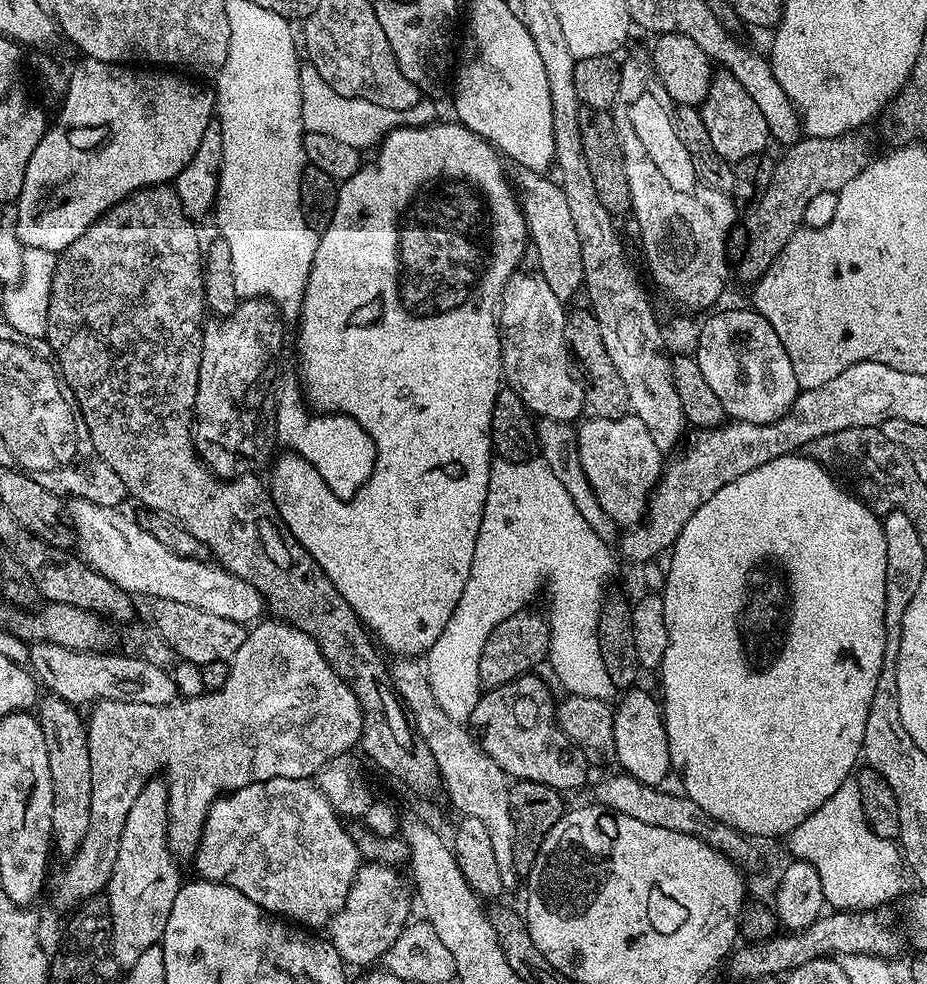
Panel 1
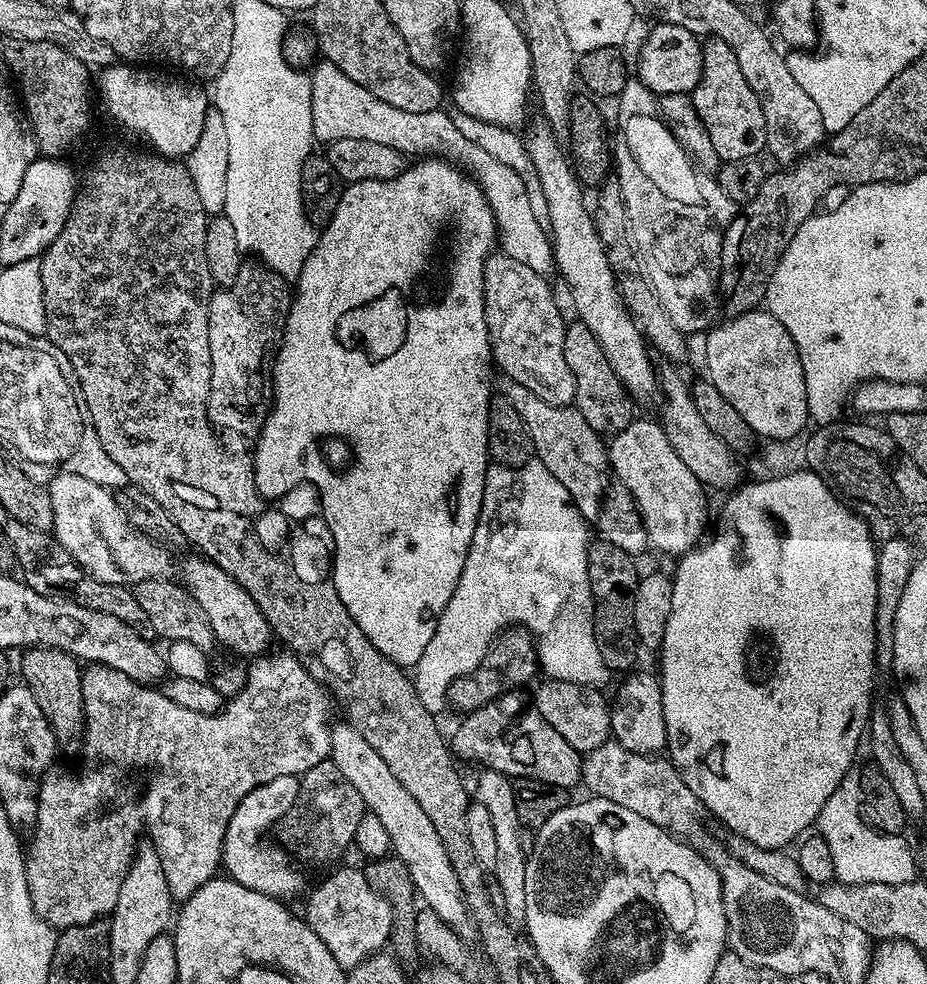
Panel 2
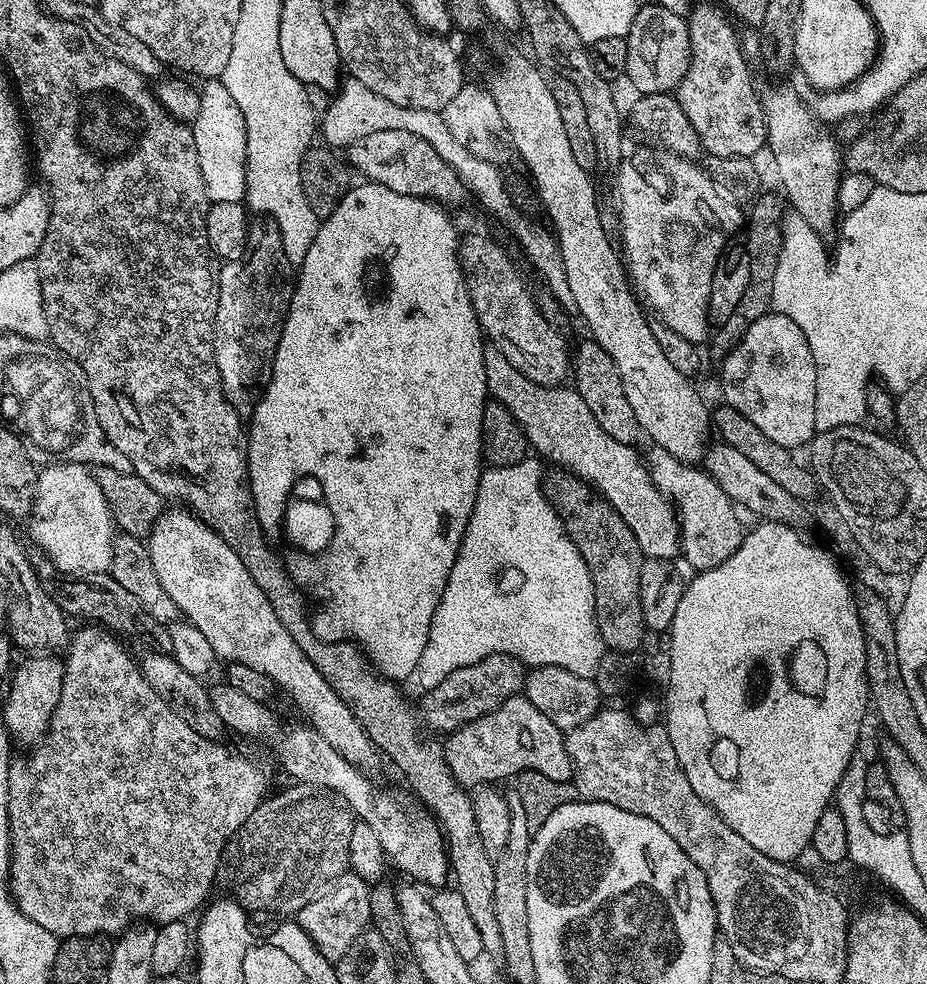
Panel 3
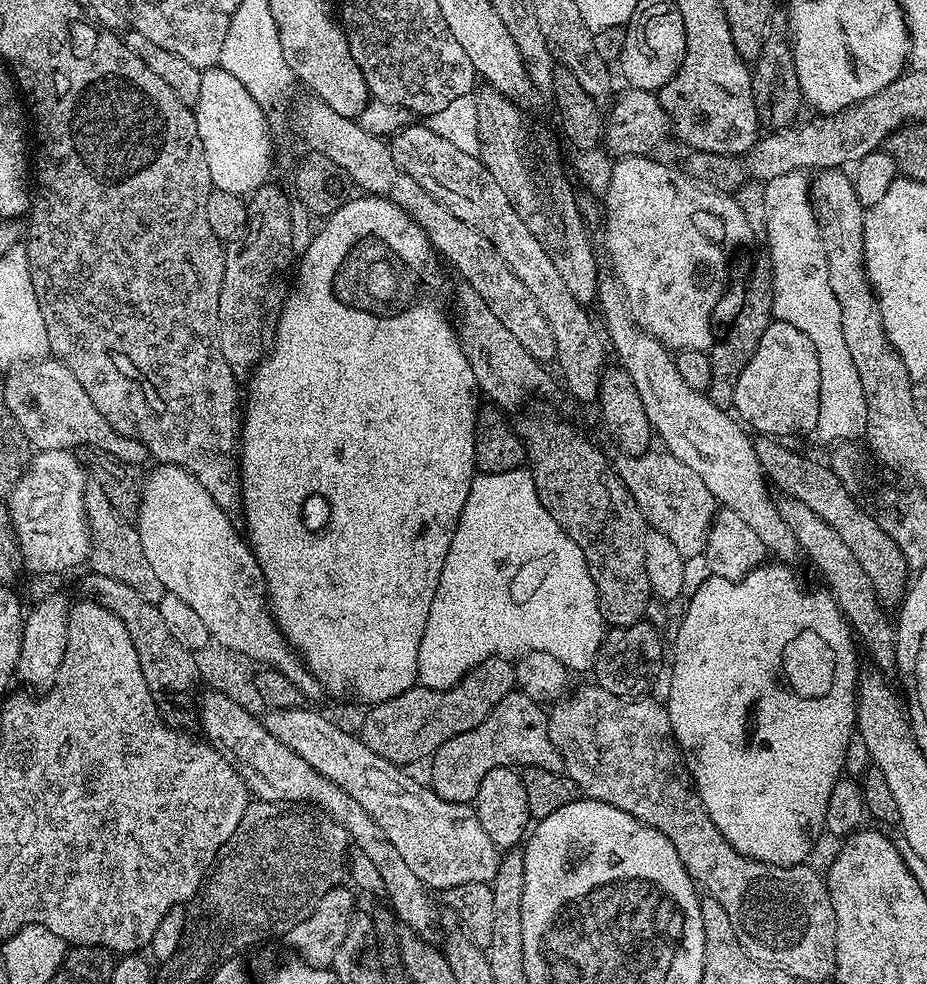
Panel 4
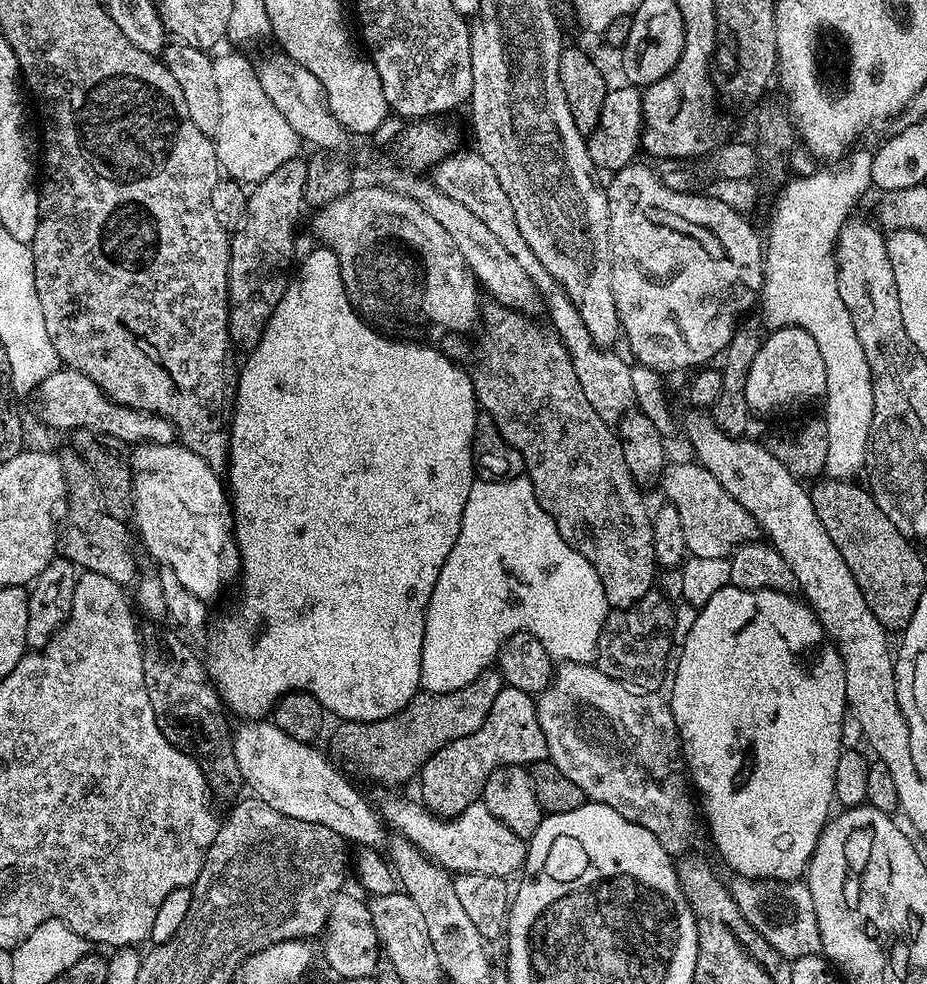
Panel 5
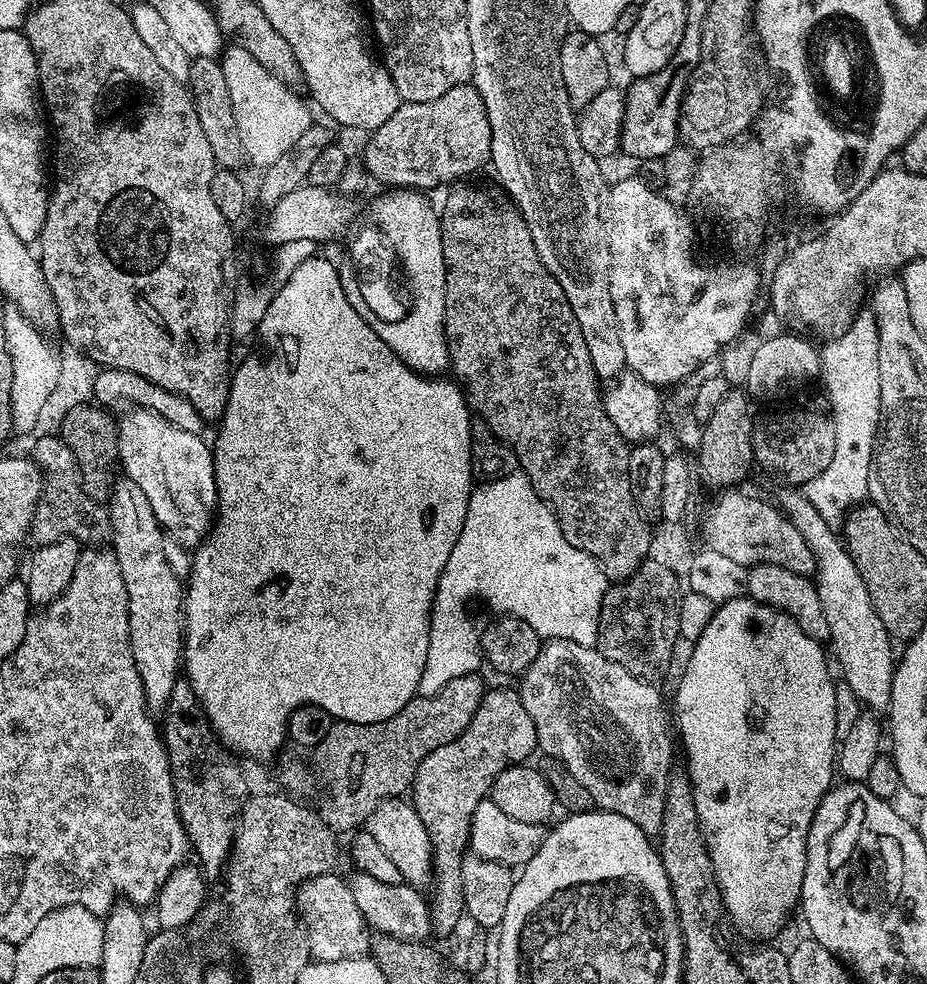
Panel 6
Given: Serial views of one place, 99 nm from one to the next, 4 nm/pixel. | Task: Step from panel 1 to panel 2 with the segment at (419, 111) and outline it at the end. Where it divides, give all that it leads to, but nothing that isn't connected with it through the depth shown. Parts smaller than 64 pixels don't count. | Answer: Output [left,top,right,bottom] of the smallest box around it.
[310,62,557,278]

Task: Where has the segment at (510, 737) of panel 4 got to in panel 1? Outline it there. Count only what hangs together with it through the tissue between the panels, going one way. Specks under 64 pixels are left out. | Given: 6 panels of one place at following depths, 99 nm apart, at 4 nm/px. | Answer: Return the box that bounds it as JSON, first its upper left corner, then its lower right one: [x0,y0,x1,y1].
[470,674,590,790]

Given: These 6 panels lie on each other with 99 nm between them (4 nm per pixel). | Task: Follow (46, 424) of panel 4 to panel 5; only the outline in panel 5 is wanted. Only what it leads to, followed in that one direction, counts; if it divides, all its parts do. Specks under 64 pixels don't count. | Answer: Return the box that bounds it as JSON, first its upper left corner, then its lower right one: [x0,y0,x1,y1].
[34,366,174,446]

